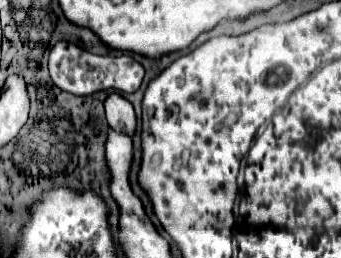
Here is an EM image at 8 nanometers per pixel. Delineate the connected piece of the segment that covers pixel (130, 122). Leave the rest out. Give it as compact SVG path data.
M110 92L106 102L104 102L104 110L106 110L106 120L108 124L118 130L118 132L126 132L128 136L134 134L136 130L136 114L132 104L118 92Z

